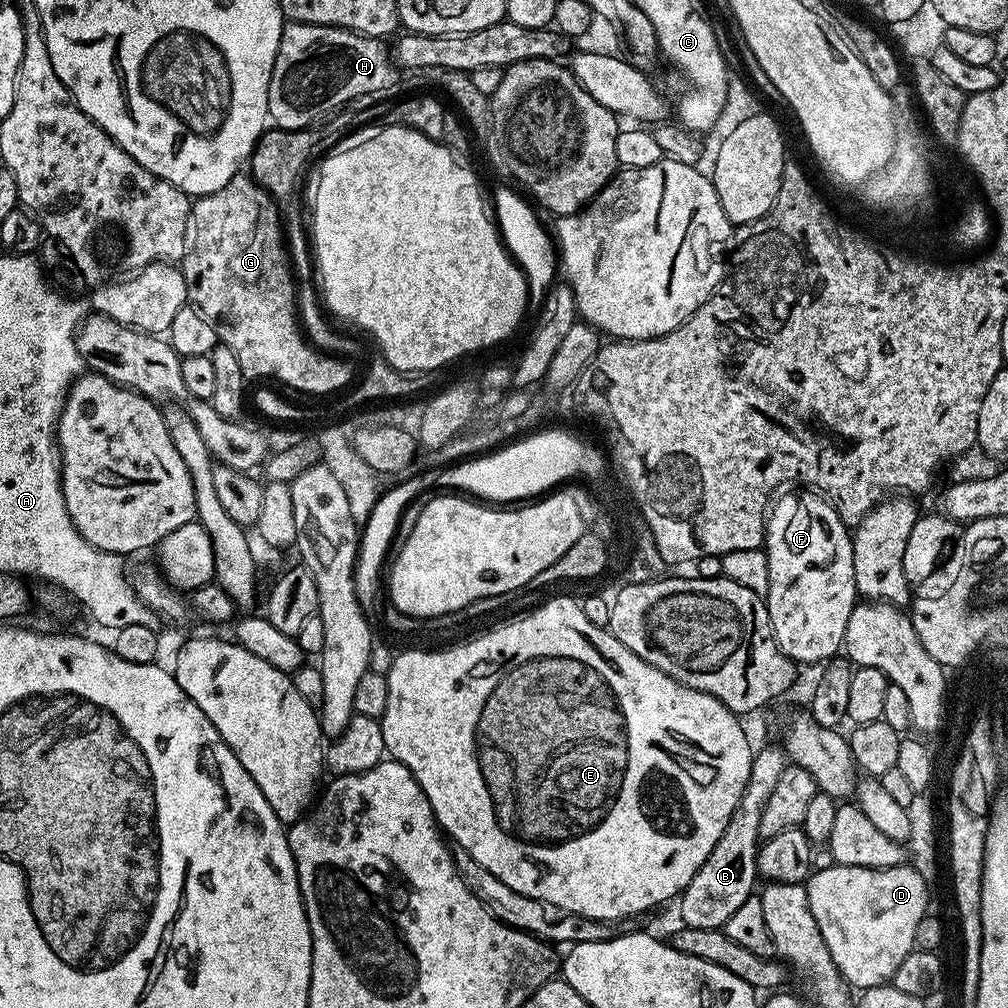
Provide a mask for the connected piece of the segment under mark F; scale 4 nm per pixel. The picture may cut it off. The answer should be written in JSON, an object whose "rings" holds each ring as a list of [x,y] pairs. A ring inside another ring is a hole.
{"rings":[[[804,490],[801,496],[771,505],[764,548],[770,562],[766,603],[772,635],[797,665],[823,665],[841,651],[846,622],[850,622],[852,609],[858,603],[849,525],[821,493]]]}

